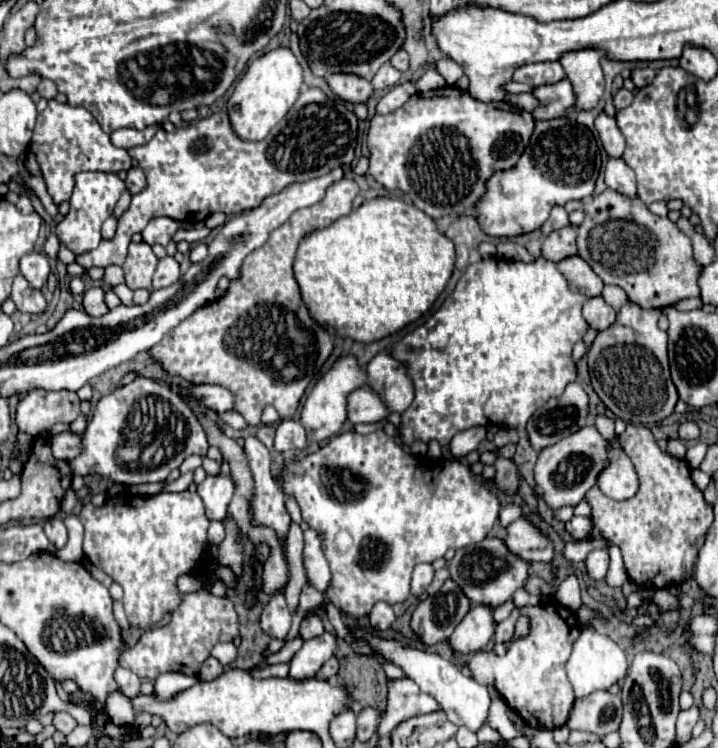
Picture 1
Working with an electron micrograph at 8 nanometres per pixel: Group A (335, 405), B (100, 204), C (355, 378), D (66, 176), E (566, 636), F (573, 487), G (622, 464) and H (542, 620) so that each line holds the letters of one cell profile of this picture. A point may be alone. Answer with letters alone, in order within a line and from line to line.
A C
B
D
E H
F
G

